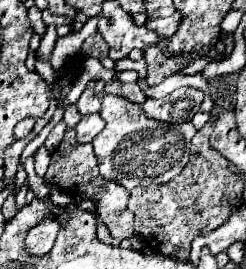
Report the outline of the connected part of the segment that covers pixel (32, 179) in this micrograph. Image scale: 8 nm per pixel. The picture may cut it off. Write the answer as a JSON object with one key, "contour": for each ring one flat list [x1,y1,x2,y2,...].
{"contour":[[34,155,30,156,24,164,27,173,29,188,38,198,47,198,51,187,48,186,44,178,40,178,34,168]]}

